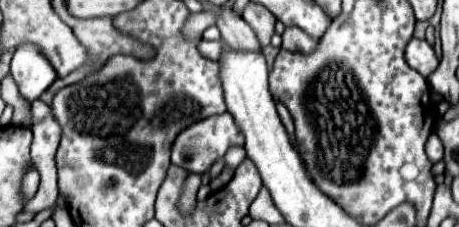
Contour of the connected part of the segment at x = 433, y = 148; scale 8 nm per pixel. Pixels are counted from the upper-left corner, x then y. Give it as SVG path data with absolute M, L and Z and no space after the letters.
M435 133L429 137L425 149L427 149L427 155L429 155L429 159L431 159L433 163L437 163L437 161L443 157L443 143L441 143L441 139L439 139Z

